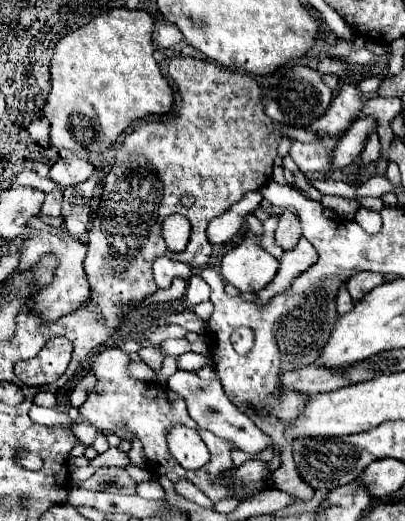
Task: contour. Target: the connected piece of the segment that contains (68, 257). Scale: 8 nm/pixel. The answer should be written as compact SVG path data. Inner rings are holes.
M37 231L35 237L25 239L19 245L21 263L19 263L17 271L27 271L45 253L53 253L53 255L59 257L59 267L57 267L53 283L47 285L45 289L41 289L35 295L35 299L31 303L27 303L33 311L39 313L39 317L43 321L53 321L53 319L59 319L59 317L63 317L67 313L73 313L75 309L79 309L89 299L89 283L87 283L87 277L85 277L85 271L83 271L83 259L85 259L85 253L87 253L87 245L81 243L81 241L75 241L75 239L63 239L63 237L67 237L67 235L57 237L57 235L49 233L49 231Z

